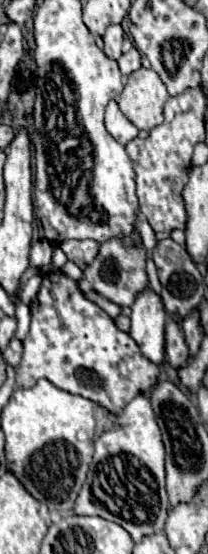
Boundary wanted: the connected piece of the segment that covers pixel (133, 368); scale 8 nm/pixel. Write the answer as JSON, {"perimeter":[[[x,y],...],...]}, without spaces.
{"perimeter":[[[63,271],[43,275],[39,293],[31,303],[31,331],[23,345],[25,355],[17,367],[19,387],[33,387],[45,377],[63,391],[95,401],[111,415],[119,415],[137,395],[147,395],[159,379],[159,367],[141,357],[129,333],[117,329],[115,321],[89,301],[79,283]]]}

